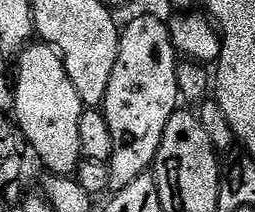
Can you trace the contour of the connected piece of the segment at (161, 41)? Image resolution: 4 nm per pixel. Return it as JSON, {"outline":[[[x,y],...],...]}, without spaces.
{"outline":[[[144,16],[129,18],[127,24],[128,28],[120,31],[118,61],[114,61],[114,73],[110,73],[110,85],[102,104],[106,125],[110,125],[112,156],[107,164],[113,192],[149,174],[162,145],[162,133],[166,133],[166,121],[170,121],[181,102],[176,76],[178,56],[167,22]]]}

